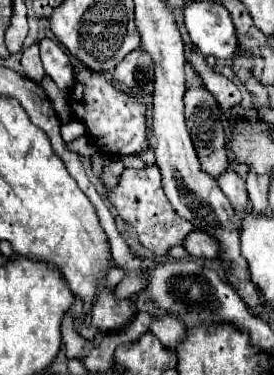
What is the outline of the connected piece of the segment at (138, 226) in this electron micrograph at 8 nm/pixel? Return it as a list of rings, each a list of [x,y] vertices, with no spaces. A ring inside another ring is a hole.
[[[149,165],[143,169],[125,169],[119,175],[119,183],[111,191],[107,191],[107,197],[117,209],[119,217],[137,231],[141,245],[147,247],[155,257],[167,257],[171,247],[183,245],[185,237],[197,231],[193,223],[179,217],[177,211],[171,207],[169,199],[163,193],[157,165]]]

